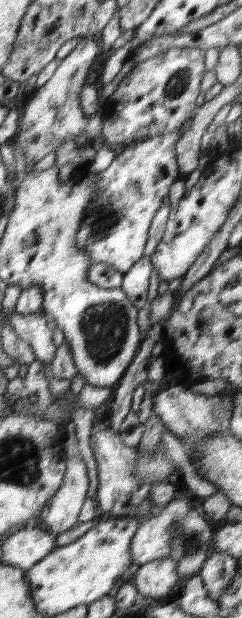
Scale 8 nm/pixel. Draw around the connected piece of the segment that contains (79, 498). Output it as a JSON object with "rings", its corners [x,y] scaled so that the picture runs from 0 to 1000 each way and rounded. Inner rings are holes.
{"rings":[[[339,736],[285,739],[285,764],[273,767],[264,785],[223,803],[182,837],[202,859],[260,864],[293,858],[335,835],[351,812],[368,809],[368,754],[351,751]]]}

